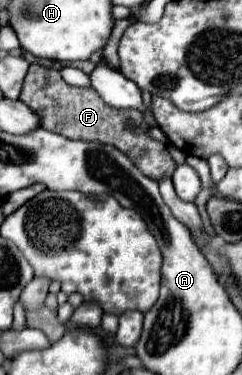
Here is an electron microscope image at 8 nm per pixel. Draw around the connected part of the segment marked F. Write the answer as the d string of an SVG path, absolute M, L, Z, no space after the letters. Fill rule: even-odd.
M30 65L28 75L24 79L24 87L20 93L20 101L24 101L32 111L36 111L42 117L42 127L54 133L60 133L70 139L82 139L82 141L98 141L98 143L110 143L126 153L126 157L150 179L158 181L160 177L170 177L176 169L174 159L170 157L166 145L162 141L150 139L146 135L146 123L140 115L140 111L134 109L114 109L108 107L94 89L82 89L68 85L58 69L44 67L44 65ZM126 121L132 121L136 129L128 129Z

